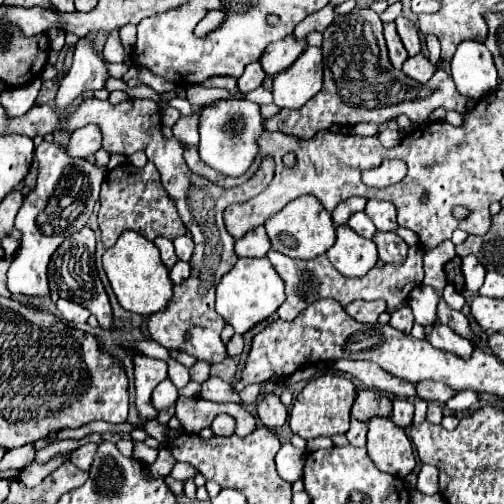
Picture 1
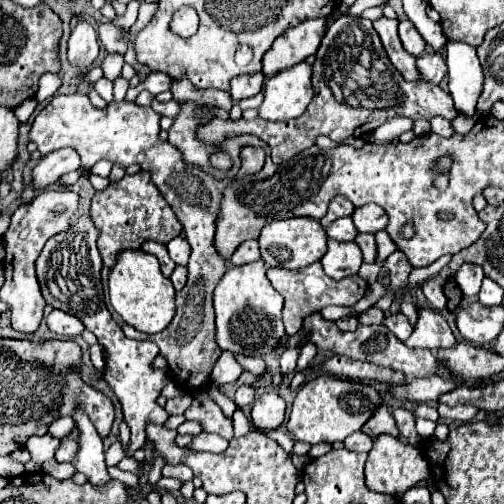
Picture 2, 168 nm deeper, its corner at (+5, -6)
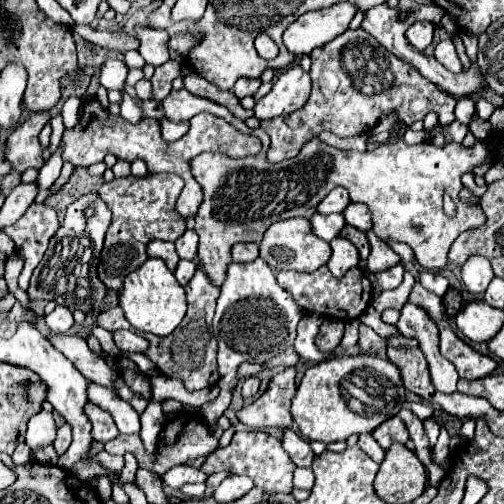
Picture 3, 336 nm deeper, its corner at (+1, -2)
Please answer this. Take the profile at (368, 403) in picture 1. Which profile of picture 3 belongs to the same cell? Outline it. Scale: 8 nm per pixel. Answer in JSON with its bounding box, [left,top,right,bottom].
[373,417,409,451]

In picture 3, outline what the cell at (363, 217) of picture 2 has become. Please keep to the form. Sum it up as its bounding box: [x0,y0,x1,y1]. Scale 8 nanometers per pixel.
[343,203,371,231]

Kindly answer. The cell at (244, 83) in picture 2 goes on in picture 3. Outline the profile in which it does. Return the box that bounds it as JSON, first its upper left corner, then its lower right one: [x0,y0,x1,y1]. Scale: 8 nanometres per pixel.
[233,77,261,99]

